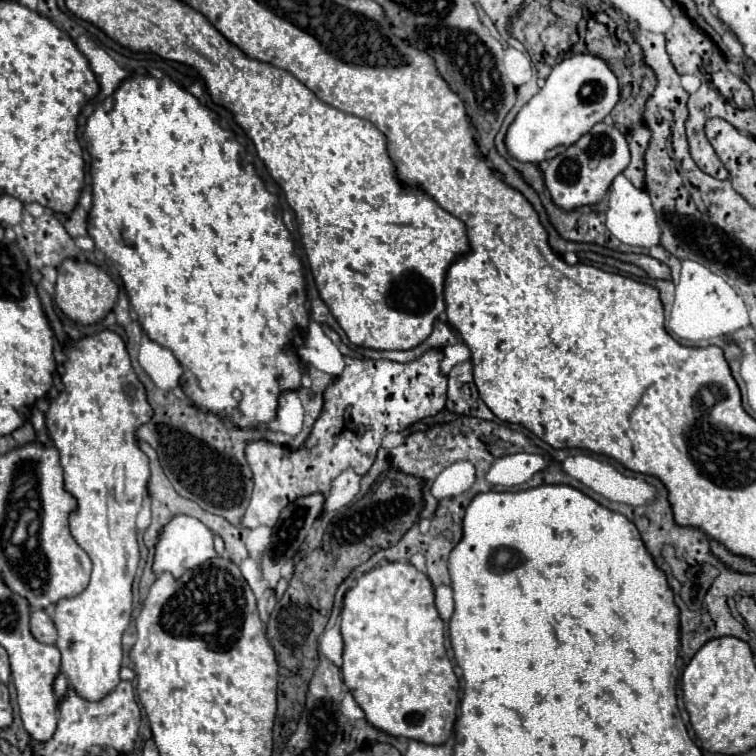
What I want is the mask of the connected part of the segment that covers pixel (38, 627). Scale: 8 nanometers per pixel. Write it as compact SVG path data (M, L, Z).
M38 609L30 611L30 631L42 643L52 645L56 641L56 627L54 621L46 615L46 611L38 611Z

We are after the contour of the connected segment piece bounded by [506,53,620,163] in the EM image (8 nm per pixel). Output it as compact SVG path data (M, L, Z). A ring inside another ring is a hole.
M590 53L568 57L552 69L546 85L516 115L506 133L508 153L526 163L542 163L544 159L552 159L576 143L598 121L602 121L614 109L618 99L618 77L612 73L606 61L602 61L602 57L594 57ZM584 87L592 87L592 93L584 95Z

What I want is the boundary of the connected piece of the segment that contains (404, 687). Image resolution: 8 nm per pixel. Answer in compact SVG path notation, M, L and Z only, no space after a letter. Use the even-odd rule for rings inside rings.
M382 563L364 573L344 597L342 609L344 663L342 679L364 709L366 721L396 737L442 745L454 731L458 677L444 647L444 621L434 607L432 581L410 563Z

